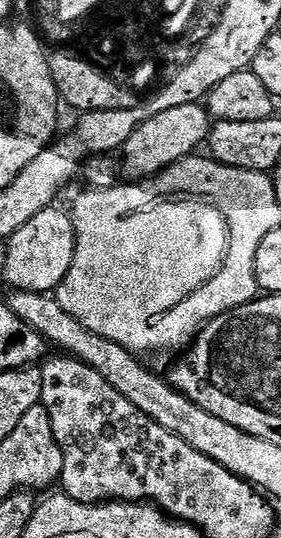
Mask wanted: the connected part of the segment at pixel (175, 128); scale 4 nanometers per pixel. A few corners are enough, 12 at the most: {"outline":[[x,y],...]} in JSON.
{"outline":[[202,103],[144,121],[124,148],[124,171],[157,177],[207,142]]}

